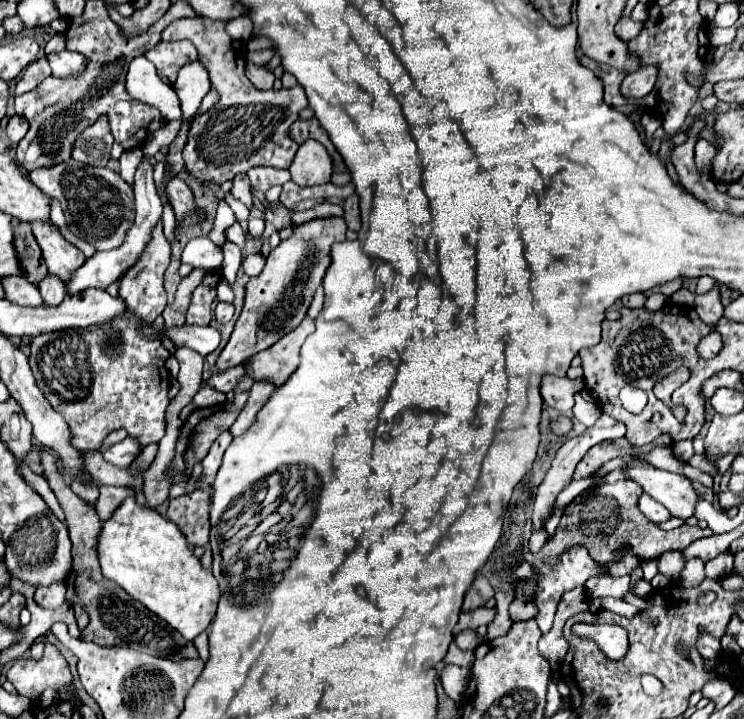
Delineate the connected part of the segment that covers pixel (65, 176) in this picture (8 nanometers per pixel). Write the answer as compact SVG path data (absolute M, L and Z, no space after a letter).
M68 160L64 164L32 170L30 180L40 186L42 192L48 192L48 196L60 202L68 228L96 250L112 250L124 242L124 236L134 220L134 192L118 172Z

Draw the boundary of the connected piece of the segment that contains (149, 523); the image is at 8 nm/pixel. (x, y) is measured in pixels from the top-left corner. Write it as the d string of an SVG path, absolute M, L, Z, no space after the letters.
M132 496L104 522L98 540L98 556L102 574L108 580L116 582L186 640L194 640L214 620L222 596L216 578L210 570L202 568L174 522L162 518L156 510L140 508Z

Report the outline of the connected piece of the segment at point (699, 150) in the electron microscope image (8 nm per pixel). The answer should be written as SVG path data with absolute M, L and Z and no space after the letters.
M698 139L698 142L696 142L696 166L702 172L710 170L710 160L714 158L714 154L716 154L716 144L714 142Z

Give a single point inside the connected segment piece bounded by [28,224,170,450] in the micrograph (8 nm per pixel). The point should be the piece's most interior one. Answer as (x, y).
(111, 376)

